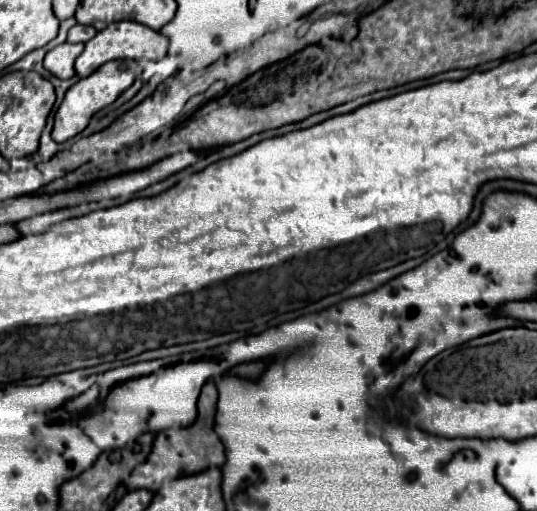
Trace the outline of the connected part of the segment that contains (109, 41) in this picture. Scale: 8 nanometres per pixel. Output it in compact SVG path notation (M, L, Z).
M118 21L118 23L110 23L106 29L98 31L94 39L90 39L86 43L86 49L84 53L76 59L76 73L80 77L88 77L92 75L98 67L102 67L104 63L108 61L114 61L114 59L152 59L152 61L158 61L162 59L166 53L168 53L168 37L142 25L142 23L136 23L136 21Z

